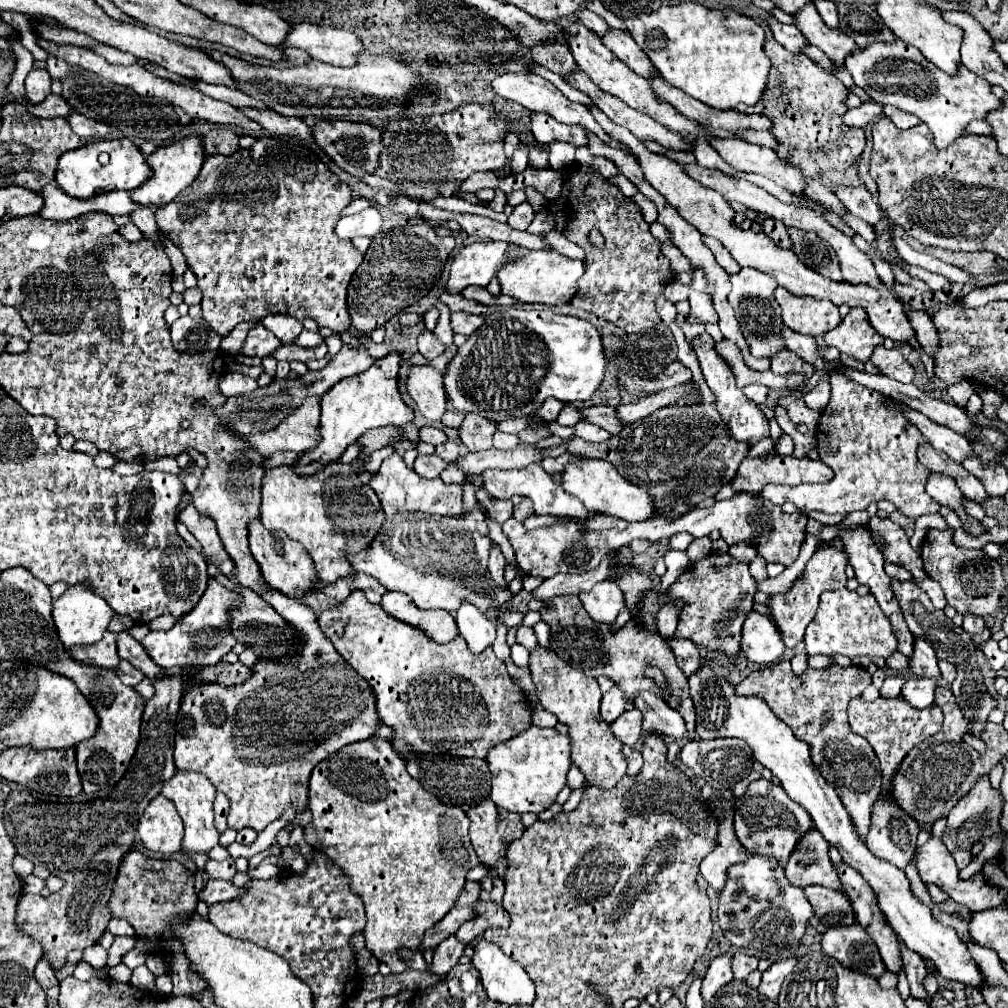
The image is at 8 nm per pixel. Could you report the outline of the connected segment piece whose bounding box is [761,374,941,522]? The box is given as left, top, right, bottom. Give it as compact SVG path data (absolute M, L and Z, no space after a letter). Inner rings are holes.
M831 374L831 400L817 422L817 452L819 460L827 464L835 476L827 484L815 486L775 486L767 484L761 496L777 506L793 502L807 512L821 510L825 514L849 514L867 510L869 504L891 500L897 510L909 520L939 512L939 504L927 496L925 484L931 472L917 460L917 448L925 444L919 430L895 408L883 404L879 392L863 388L843 374Z

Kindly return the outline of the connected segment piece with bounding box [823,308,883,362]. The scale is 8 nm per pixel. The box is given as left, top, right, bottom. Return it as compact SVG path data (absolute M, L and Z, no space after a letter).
M851 308L843 322L823 336L827 346L835 346L839 352L853 356L859 362L867 362L873 348L883 344L883 336L871 328L867 312L863 308Z

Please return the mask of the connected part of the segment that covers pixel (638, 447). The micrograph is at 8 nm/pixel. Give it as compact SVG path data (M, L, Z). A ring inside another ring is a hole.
M701 402L677 404L635 422L621 434L611 436L607 442L589 443L575 436L569 444L551 450L537 450L535 446L523 444L517 444L511 450L489 448L485 452L465 454L455 462L455 466L463 468L467 476L473 476L481 474L487 468L525 468L532 464L533 460L539 462L547 457L557 458L563 452L605 458L607 462L615 464L615 468L625 480L645 488L655 498L655 504L663 510L663 514L677 518L683 512L689 512L691 506L715 496L723 484L735 478L741 460L749 452L749 444L739 444L737 440L731 440L729 434L731 432L727 432L727 426L723 424L719 412L715 412L715 406ZM669 448L675 448L675 452L671 454Z

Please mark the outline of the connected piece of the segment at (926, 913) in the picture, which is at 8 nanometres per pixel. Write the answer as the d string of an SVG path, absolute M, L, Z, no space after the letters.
M703 664L699 672L689 678L689 686L691 686L691 698L697 708L697 728L695 728L697 734L703 736L703 740L727 738L727 736L745 740L753 750L755 760L761 762L765 768L773 772L773 776L779 778L787 796L791 796L791 800L801 804L811 814L813 826L823 834L823 838L829 844L833 844L839 850L839 854L843 856L843 862L855 868L867 880L867 884L873 888L879 900L881 912L885 914L887 922L897 932L897 936L905 942L905 946L917 952L921 958L929 960L937 968L937 974L941 974L943 978L981 990L985 980L983 980L983 974L979 972L979 966L971 958L967 944L963 944L963 940L957 936L957 932L951 926L939 924L931 908L921 904L913 896L909 888L909 880L903 870L895 868L891 862L875 858L865 846L865 842L859 840L859 834L855 832L855 824L851 824L851 816L845 810L843 802L839 800L835 788L827 784L821 772L813 766L809 756L809 746L797 740L793 732L787 728L787 724L783 724L767 708L763 700L735 696L735 688L725 678L717 680L707 664Z

